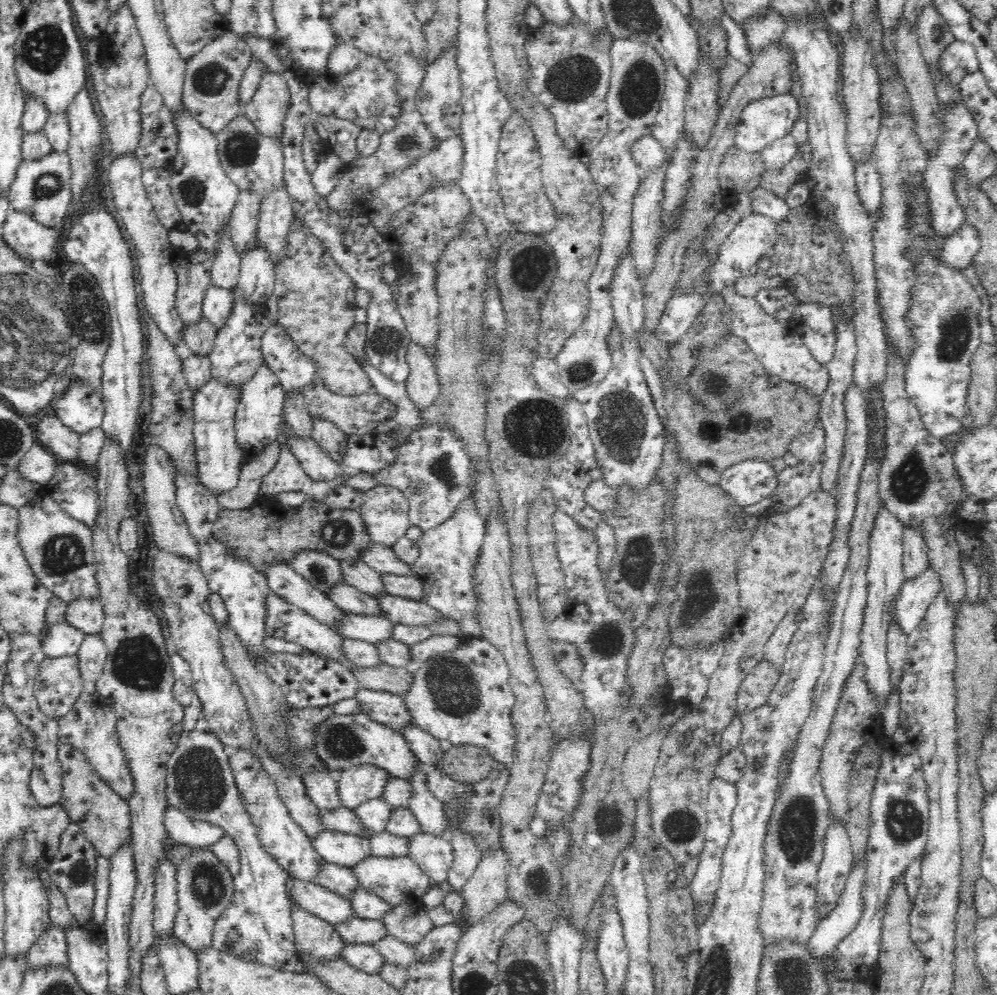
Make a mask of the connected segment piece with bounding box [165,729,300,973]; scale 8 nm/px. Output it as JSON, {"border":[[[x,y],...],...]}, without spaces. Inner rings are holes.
{"border":[[[183,730],[178,744],[166,764],[167,787],[165,793],[168,805],[182,809],[190,819],[206,821],[222,827],[225,834],[235,840],[235,845],[239,850],[239,873],[233,880],[234,896],[230,906],[216,919],[211,946],[218,952],[225,952],[242,960],[273,966],[284,972],[298,972],[300,962],[296,954],[291,912],[294,905],[289,899],[286,888],[286,880],[291,874],[284,870],[259,843],[250,815],[246,812],[245,804],[242,804],[242,797],[235,783],[226,748],[221,740],[210,731]]]}

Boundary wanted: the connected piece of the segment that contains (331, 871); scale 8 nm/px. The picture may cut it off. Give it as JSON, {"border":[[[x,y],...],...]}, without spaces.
{"border":[[[326,861],[319,866],[317,877],[313,882],[343,897],[360,887],[350,867]]]}

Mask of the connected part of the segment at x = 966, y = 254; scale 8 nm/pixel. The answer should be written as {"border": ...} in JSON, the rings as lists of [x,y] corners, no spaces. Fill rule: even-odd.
{"border":[[[964,222],[960,230],[953,232],[945,239],[940,258],[945,264],[960,270],[973,264],[980,245],[980,237],[976,228]]]}

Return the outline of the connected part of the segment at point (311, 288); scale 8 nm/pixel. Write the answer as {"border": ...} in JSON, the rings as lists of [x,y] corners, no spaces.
{"border":[[[300,218],[291,222],[285,255],[275,264],[274,295],[278,298],[277,322],[294,344],[316,363],[313,381],[334,393],[358,396],[373,389],[358,360],[345,349],[348,330],[354,322],[356,287],[335,263],[330,251],[314,237]]]}

